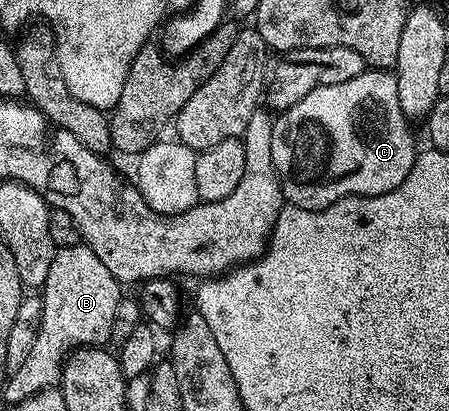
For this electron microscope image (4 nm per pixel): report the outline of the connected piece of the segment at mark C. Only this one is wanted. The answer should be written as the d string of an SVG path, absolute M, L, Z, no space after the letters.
M368 69L361 73L361 77L353 77L353 81L341 81L341 85L325 85L313 89L313 93L301 97L301 101L297 101L297 105L282 112L273 125L273 165L279 174L279 185L283 188L284 200L292 207L323 211L337 200L345 198L346 195L380 195L397 189L397 185L401 185L401 181L405 181L405 177L409 177L415 164L417 146L415 147L415 135L411 132L410 126L412 127L412 124L401 109L401 101L397 97L397 81L390 70Z

